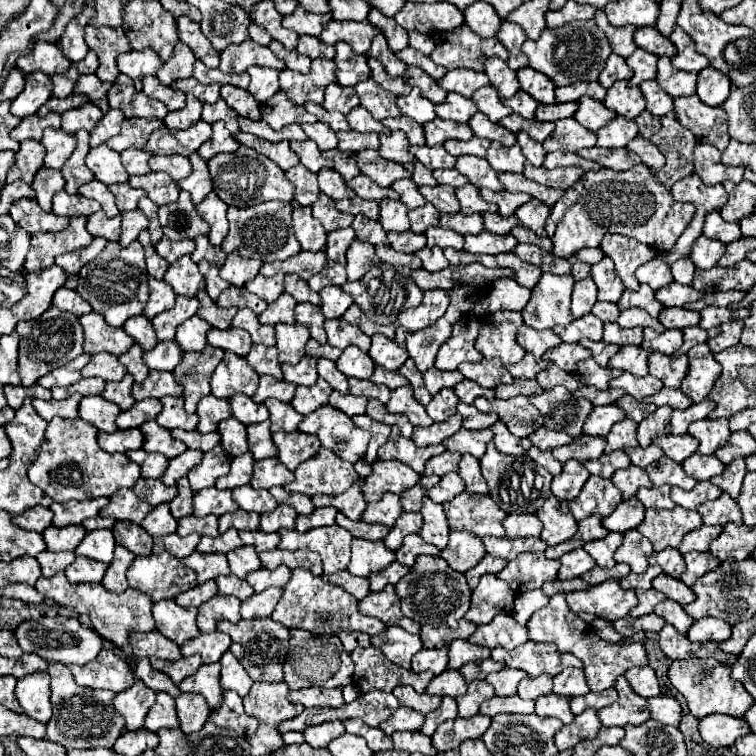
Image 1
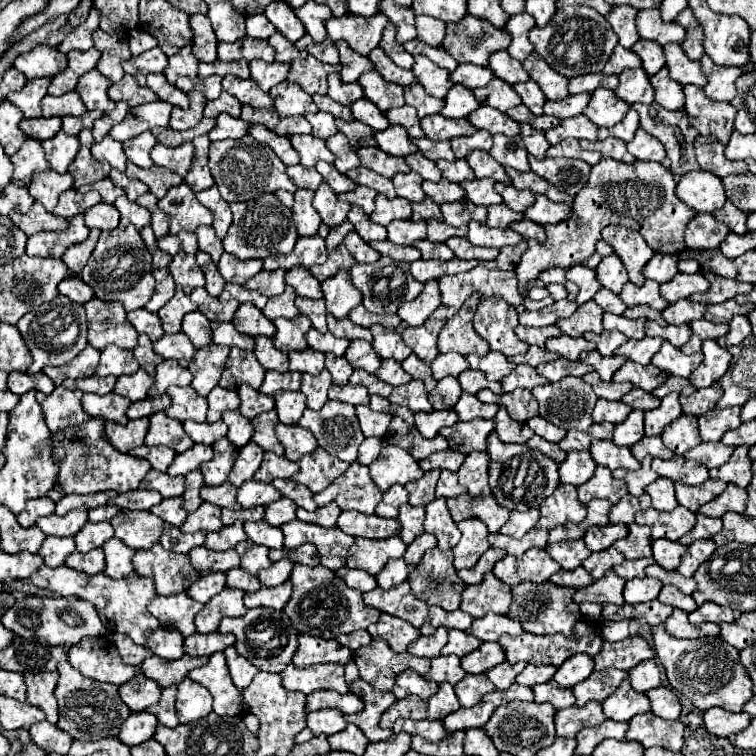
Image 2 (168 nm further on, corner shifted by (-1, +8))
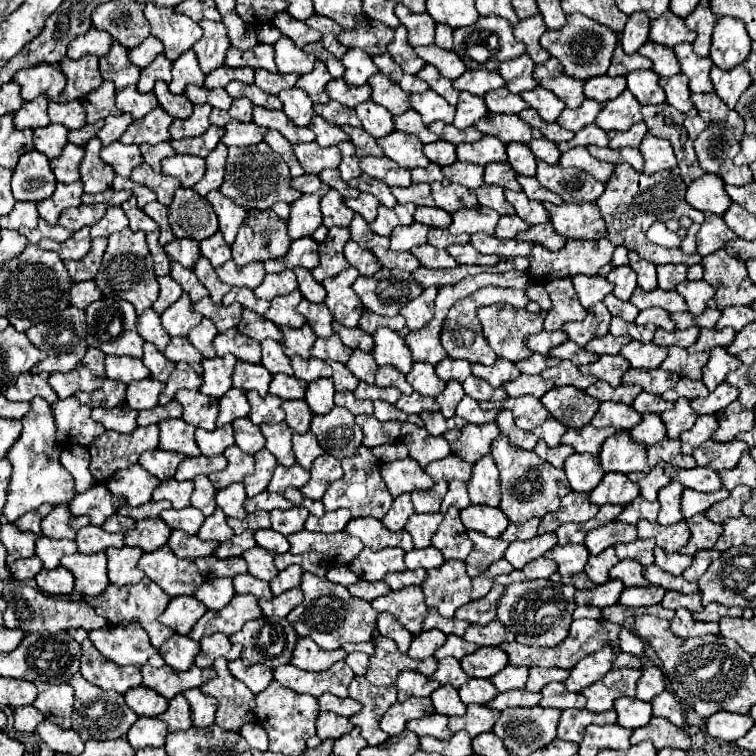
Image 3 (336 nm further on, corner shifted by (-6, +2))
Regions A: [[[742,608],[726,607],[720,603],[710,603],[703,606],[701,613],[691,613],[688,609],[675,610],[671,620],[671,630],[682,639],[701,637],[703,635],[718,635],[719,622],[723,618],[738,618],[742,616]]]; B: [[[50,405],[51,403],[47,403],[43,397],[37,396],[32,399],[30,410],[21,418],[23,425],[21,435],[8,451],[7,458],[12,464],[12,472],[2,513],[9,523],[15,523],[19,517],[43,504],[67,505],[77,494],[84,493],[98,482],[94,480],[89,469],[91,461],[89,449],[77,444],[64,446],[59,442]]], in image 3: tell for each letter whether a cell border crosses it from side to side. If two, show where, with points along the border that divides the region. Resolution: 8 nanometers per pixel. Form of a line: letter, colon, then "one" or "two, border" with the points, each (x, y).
A: two, border (694, 615), (697, 620), (718, 622)
B: two, border (64, 446), (60, 453), (60, 462), (73, 478), (74, 489), (77, 493)

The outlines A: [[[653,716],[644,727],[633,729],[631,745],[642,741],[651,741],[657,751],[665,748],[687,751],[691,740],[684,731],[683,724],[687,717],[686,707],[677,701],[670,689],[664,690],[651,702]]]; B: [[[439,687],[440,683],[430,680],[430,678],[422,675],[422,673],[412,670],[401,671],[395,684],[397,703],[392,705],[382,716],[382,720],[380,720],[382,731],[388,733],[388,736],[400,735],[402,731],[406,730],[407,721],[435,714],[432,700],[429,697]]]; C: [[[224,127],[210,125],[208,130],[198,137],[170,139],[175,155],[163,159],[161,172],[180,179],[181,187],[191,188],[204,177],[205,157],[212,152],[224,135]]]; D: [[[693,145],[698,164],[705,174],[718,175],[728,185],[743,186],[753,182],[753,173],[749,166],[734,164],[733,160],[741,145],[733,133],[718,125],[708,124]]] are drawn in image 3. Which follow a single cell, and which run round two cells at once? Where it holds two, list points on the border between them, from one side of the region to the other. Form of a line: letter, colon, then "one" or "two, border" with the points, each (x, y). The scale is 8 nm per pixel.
A: two, border (653, 716), (667, 718), (673, 724), (682, 728)
B: two, border (428, 697), (411, 696), (397, 702)
C: two, border (175, 154), (194, 154), (204, 158)
D: one

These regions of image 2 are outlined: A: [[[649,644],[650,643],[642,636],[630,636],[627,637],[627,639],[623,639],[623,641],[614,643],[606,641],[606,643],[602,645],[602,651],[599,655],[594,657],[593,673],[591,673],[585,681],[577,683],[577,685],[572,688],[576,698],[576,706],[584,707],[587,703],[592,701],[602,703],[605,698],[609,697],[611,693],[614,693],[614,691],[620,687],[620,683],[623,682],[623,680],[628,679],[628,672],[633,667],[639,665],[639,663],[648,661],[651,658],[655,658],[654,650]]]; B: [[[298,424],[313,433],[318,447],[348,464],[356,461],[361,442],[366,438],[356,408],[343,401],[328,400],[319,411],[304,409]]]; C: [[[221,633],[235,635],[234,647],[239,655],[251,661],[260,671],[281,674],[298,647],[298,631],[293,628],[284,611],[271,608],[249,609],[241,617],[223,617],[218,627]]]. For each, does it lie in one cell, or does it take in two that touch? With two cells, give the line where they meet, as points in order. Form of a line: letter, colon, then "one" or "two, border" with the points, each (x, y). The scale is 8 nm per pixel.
A: two, border (593, 670), (614, 667), (628, 671)
B: one
C: one

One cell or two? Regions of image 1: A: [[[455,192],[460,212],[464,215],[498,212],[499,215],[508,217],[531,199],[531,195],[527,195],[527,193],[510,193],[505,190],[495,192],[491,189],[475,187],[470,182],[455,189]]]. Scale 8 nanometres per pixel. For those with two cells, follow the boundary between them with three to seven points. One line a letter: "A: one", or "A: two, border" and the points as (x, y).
A: two, border (479, 188), (479, 194), (485, 200), (493, 203), (497, 207), (497, 211)

